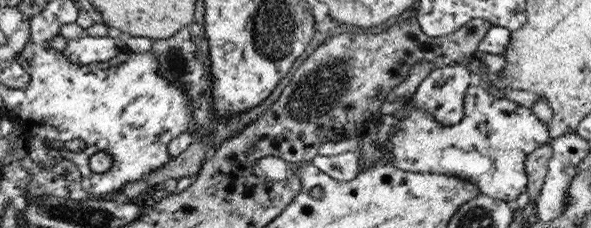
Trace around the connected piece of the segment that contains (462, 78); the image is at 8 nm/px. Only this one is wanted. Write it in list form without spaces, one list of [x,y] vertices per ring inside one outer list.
[[[452,64],[433,69],[407,103],[431,112],[444,126],[458,123],[464,113],[463,103],[471,82],[467,65]]]

